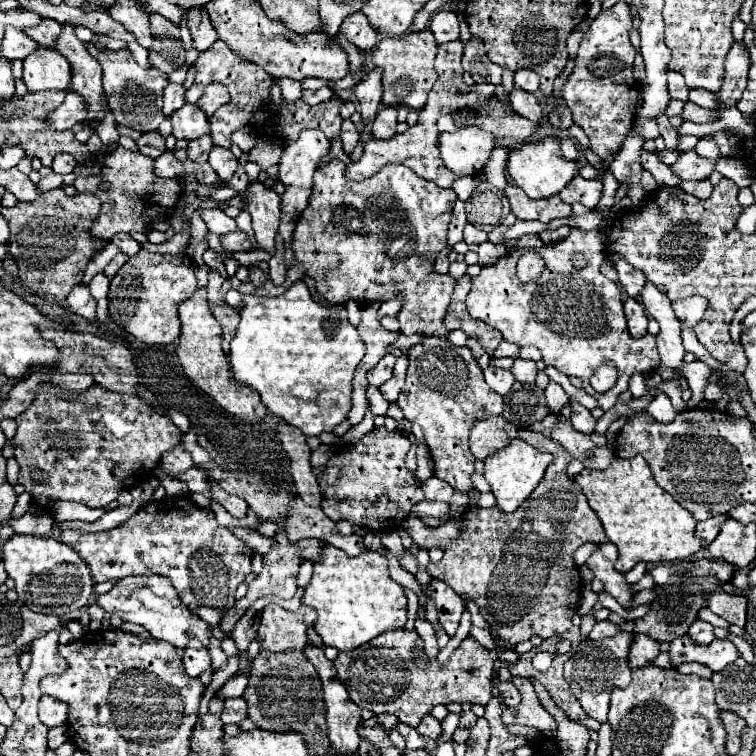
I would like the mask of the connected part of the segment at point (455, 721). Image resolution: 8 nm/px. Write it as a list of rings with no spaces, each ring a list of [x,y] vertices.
[[[449,713],[442,721],[443,734],[441,738],[437,738],[437,744],[452,740],[453,733],[458,728],[460,715],[457,713]]]

